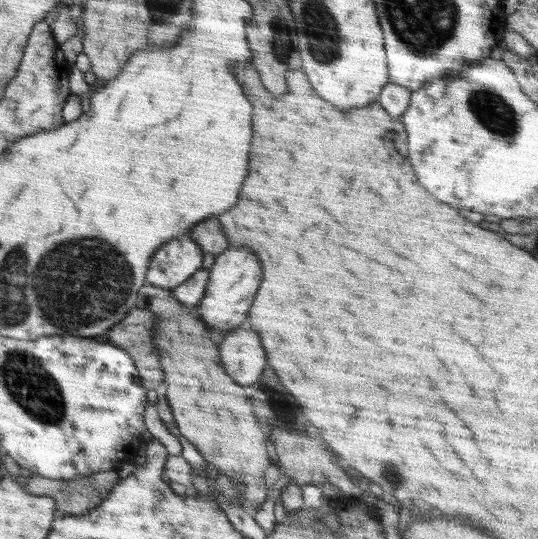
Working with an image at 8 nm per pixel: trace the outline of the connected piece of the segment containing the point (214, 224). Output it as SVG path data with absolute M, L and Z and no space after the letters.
M217 218L200 221L189 231L189 235L204 253L209 252L214 257L223 253L229 247L221 221Z

